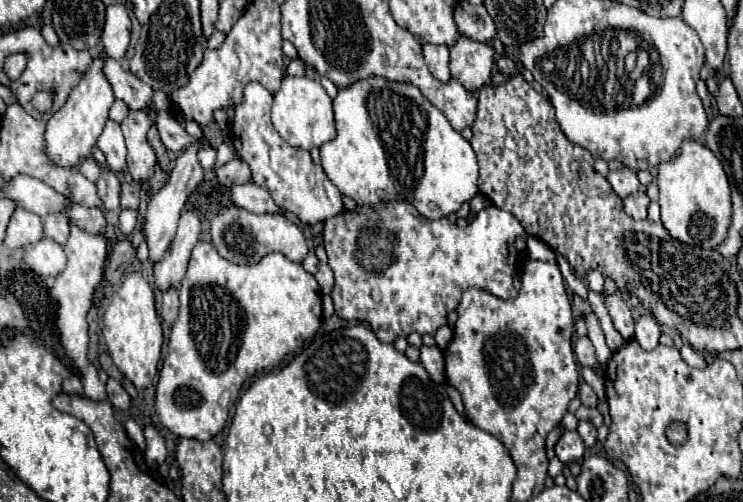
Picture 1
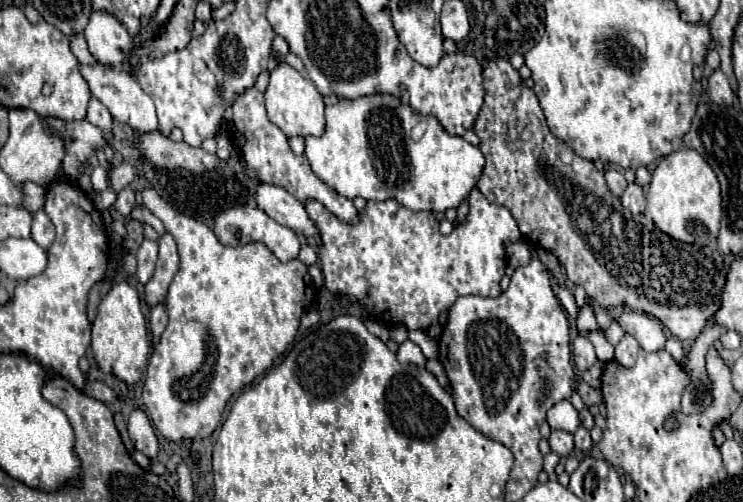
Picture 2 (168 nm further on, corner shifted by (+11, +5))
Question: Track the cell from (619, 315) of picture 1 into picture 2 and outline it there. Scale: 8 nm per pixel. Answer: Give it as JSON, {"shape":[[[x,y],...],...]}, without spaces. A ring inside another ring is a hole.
{"shape":[[[622,312],[618,322],[622,324],[622,328],[628,334],[632,334],[640,342],[640,346],[646,352],[658,352],[664,348],[666,336],[664,336],[660,320],[656,320],[654,316],[636,314],[636,312]]]}

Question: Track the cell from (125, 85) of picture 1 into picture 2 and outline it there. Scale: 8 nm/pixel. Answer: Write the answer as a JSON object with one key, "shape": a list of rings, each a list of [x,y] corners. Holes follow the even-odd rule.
{"shape":[[[74,34],[70,40],[70,50],[74,52],[74,56],[82,62],[82,64],[94,64],[94,56],[88,52],[88,44],[84,40],[82,34]]]}

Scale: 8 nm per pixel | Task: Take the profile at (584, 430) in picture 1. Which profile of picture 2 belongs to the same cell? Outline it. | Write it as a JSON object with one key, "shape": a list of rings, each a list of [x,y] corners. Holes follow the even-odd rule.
{"shape":[[[580,426],[580,428],[574,432],[574,442],[576,442],[576,448],[582,450],[582,452],[590,452],[590,448],[594,446],[594,444],[592,444],[592,438],[590,438],[590,432],[588,432],[584,426]]]}

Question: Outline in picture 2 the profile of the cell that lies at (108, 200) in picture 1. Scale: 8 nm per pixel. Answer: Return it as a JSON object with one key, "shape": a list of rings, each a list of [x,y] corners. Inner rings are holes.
{"shape":[[[122,162],[120,166],[114,166],[114,168],[110,170],[110,180],[108,180],[108,184],[110,184],[116,192],[120,192],[120,190],[126,188],[134,178],[136,178],[136,166],[134,166],[134,164],[128,164],[128,162]]]}

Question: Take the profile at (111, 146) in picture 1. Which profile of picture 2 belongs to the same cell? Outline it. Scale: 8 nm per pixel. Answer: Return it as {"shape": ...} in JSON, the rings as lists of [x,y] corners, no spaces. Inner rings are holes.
{"shape":[[[90,98],[86,120],[88,120],[88,122],[92,122],[94,126],[102,128],[102,130],[104,130],[104,136],[106,136],[106,140],[108,140],[108,142],[112,140],[112,116],[110,116],[108,108],[106,108],[100,100]]]}

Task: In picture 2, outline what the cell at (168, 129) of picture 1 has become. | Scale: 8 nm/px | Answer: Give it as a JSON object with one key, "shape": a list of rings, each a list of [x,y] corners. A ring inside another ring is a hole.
{"shape":[[[96,62],[96,64],[80,64],[80,74],[88,82],[92,96],[98,98],[110,110],[114,120],[128,124],[130,128],[138,130],[140,134],[158,130],[158,120],[156,120],[156,110],[154,110],[152,98],[140,88],[140,84],[134,80],[134,76],[128,70],[116,70],[116,68],[102,66]]]}

